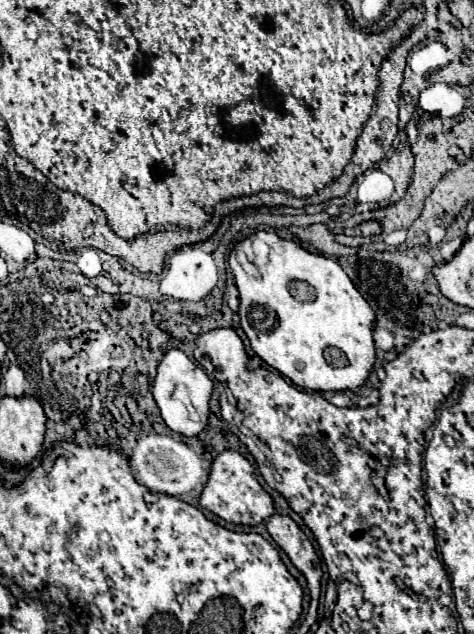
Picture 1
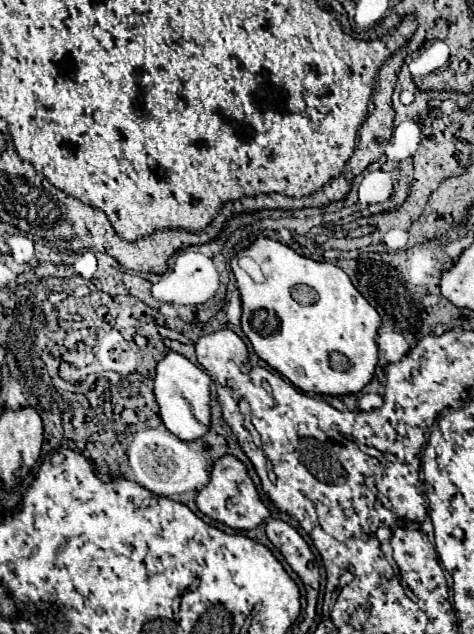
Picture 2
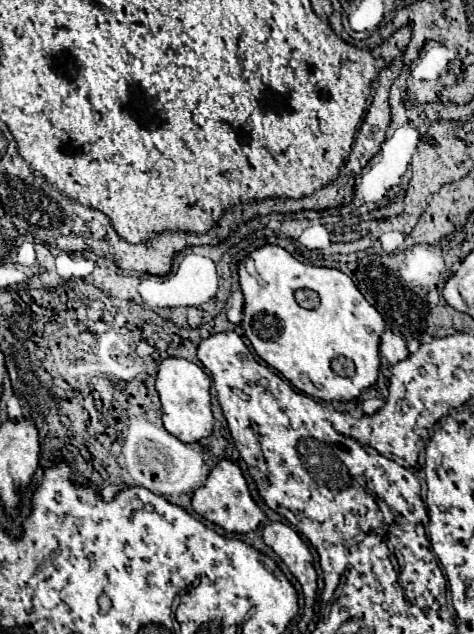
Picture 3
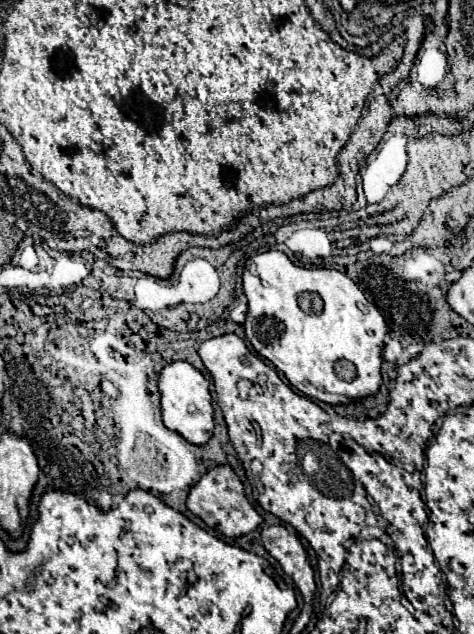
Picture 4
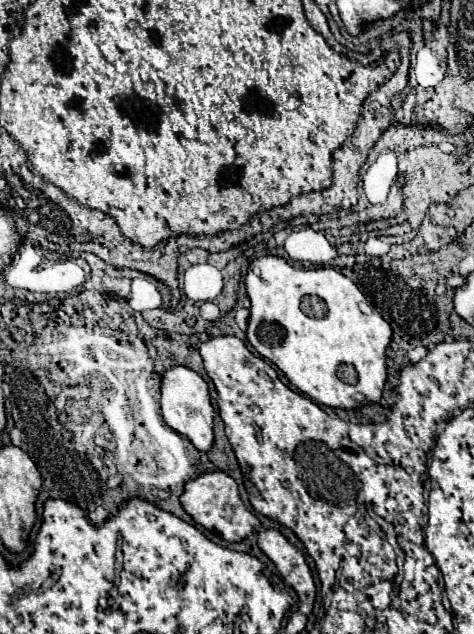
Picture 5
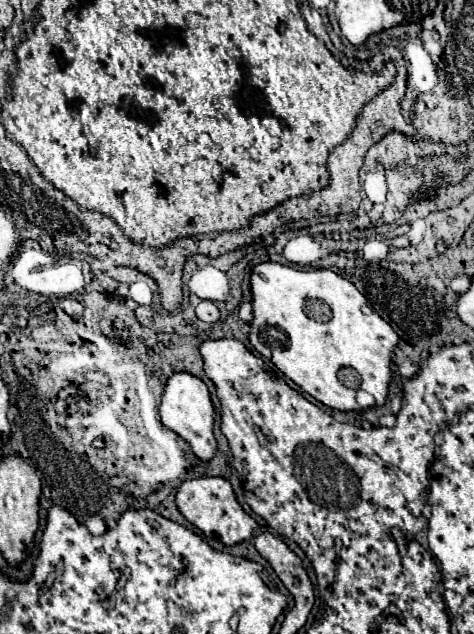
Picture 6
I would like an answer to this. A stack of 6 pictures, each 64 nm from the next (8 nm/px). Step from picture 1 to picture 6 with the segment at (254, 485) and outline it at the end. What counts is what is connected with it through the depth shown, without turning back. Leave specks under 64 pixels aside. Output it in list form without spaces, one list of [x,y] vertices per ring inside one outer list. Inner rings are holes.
[[[196,478],[182,482],[176,492],[176,508],[192,526],[202,530],[206,536],[216,536],[226,546],[244,542],[258,526],[254,518],[242,510],[230,482],[224,478]]]

